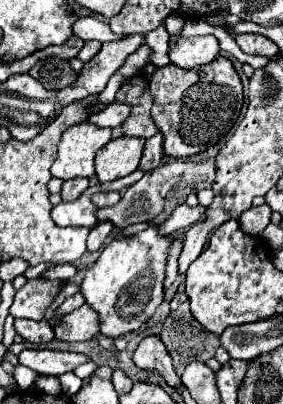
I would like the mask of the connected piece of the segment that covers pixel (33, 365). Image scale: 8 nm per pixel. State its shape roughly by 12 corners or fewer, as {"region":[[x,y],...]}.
{"region":[[23,350],[19,364],[47,376],[73,372],[85,354]]}

